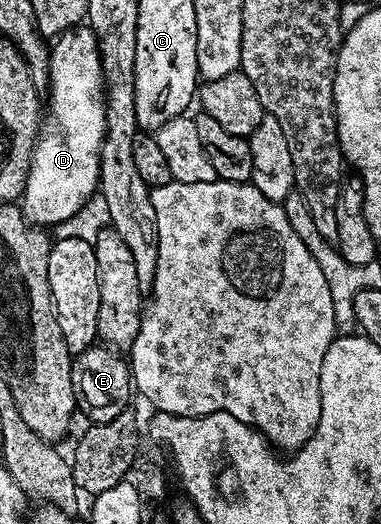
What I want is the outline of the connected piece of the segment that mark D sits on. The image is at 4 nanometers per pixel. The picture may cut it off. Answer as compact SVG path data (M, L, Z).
M80 23L54 38L51 51L51 84L45 97L45 116L41 132L31 156L31 169L22 186L21 208L32 226L54 227L70 216L77 215L84 203L99 188L99 156L105 139L105 90L103 64L99 53L99 40L90 25Z

